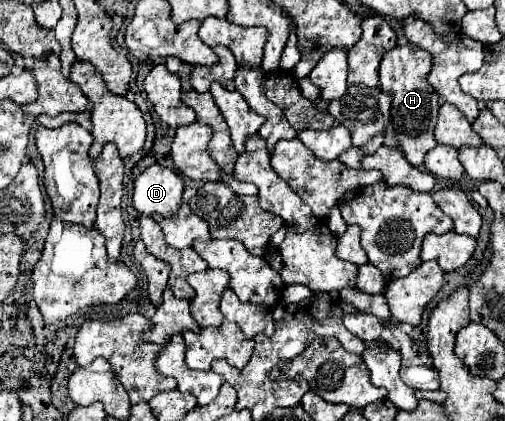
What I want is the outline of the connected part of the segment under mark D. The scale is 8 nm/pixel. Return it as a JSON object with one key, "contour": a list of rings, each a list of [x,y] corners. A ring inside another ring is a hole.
{"contour":[[[154,164],[134,180],[132,204],[140,214],[172,218],[182,204],[184,180],[170,168]]]}

